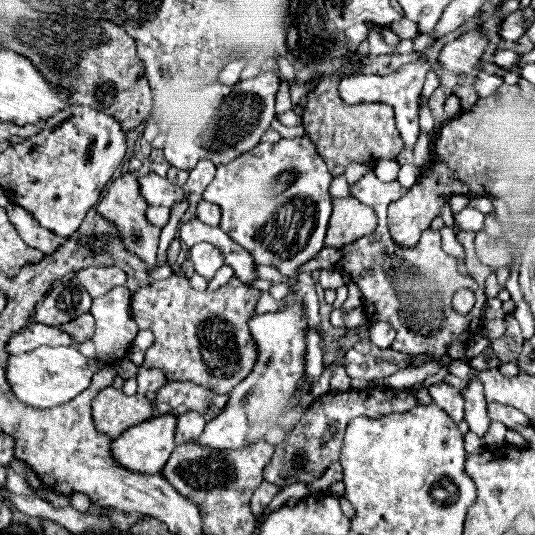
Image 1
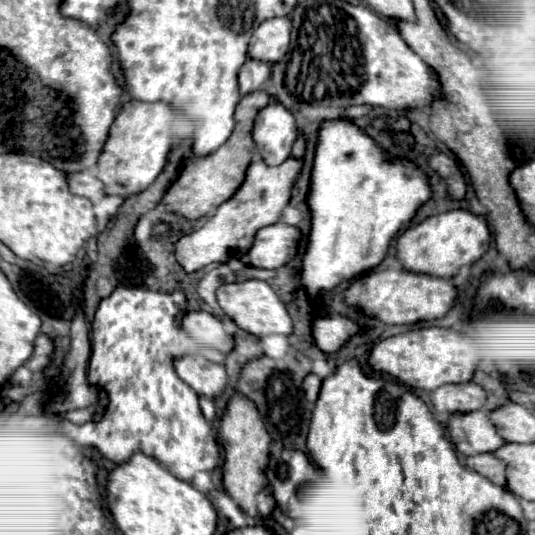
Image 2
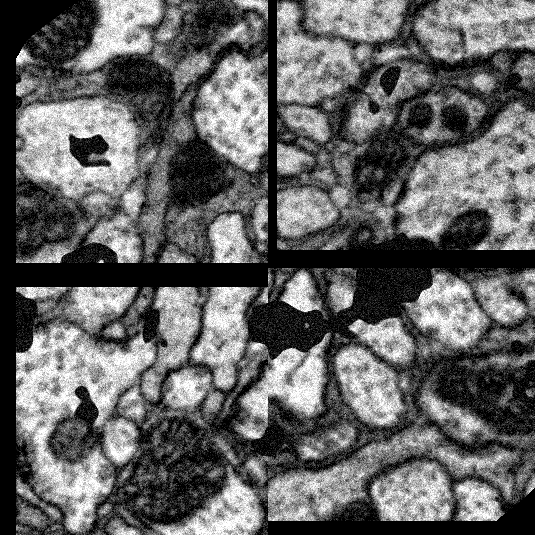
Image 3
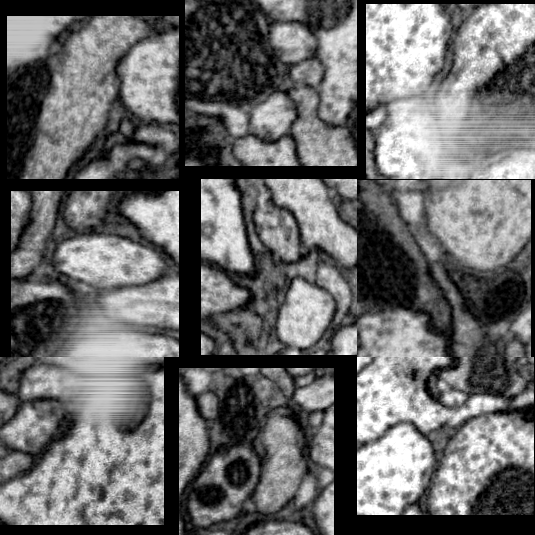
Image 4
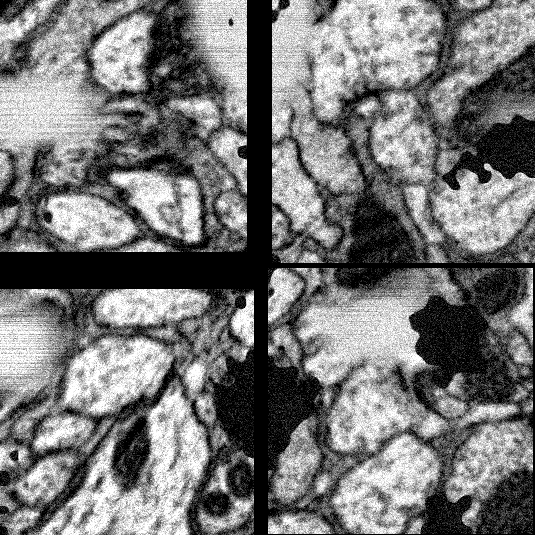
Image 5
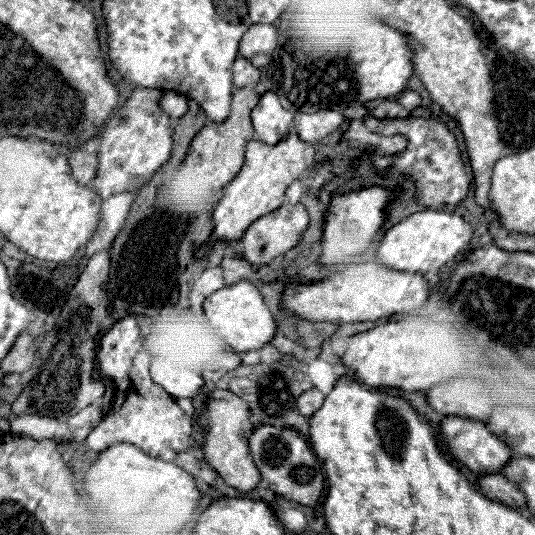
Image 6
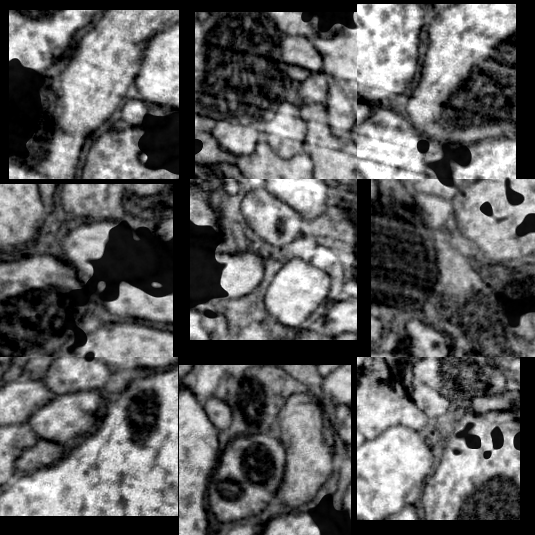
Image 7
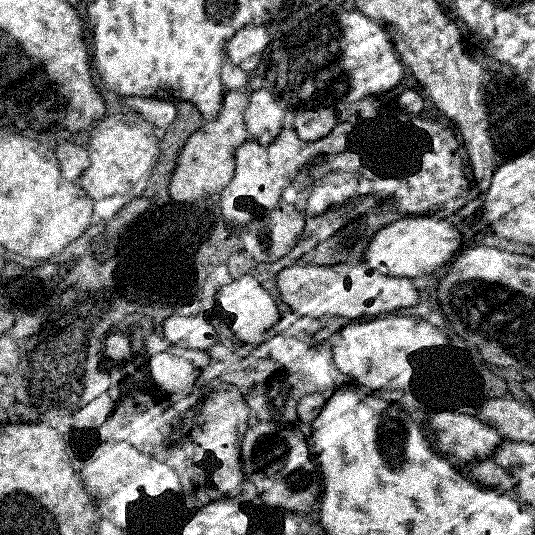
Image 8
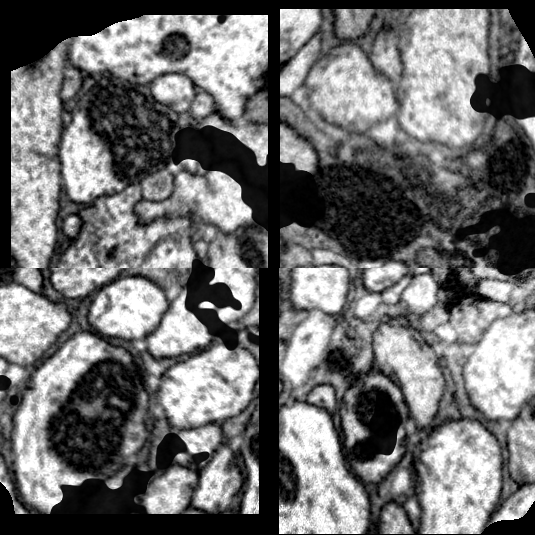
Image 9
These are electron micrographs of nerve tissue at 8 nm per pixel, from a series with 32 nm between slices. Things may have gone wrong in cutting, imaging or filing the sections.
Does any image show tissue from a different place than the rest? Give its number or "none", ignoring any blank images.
1

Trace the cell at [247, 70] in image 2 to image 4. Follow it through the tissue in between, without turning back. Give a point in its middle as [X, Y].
[308, 71]

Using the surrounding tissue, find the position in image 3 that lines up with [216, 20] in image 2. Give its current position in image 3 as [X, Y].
[67, 418]

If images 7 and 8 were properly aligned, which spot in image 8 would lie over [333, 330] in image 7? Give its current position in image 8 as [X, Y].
[212, 348]

